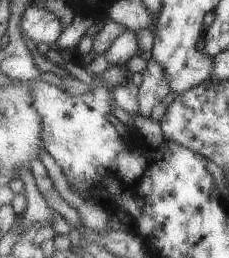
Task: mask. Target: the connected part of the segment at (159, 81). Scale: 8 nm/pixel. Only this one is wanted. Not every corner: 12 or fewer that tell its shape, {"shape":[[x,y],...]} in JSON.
{"shape":[[154,58],[143,74],[138,114],[150,116],[172,91]]}

